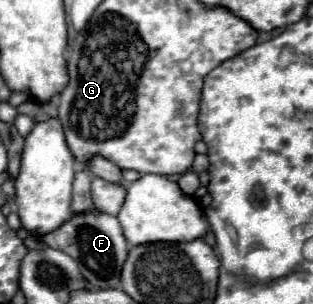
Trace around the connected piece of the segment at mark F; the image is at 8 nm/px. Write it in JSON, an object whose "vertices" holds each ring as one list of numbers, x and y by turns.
{"vertices":[[91,210,87,216,73,216,55,232,43,236,43,242,51,248,67,252,77,264,85,280,95,288,119,288,121,286,121,266,127,258,127,240,123,236,121,224,115,216]]}

